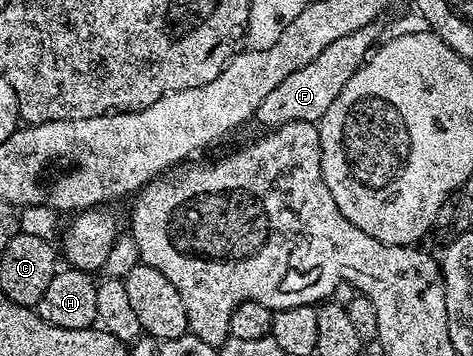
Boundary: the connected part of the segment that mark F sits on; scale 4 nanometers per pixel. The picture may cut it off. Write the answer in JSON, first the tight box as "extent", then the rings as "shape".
{"extent":[256,24,379,130],"shape":[[[377,24],[360,27],[360,31],[352,31],[352,35],[336,39],[336,43],[328,43],[328,47],[324,47],[324,51],[320,51],[320,55],[312,59],[312,63],[304,63],[300,71],[292,71],[288,79],[280,82],[280,87],[274,88],[264,98],[264,103],[260,103],[258,108],[256,121],[266,125],[262,127],[267,130],[277,129],[279,125],[293,121],[321,121],[324,111],[332,107],[336,95],[344,91],[344,83],[348,83],[348,79],[356,75],[362,62],[369,58],[372,50],[379,44],[378,28]]]}

